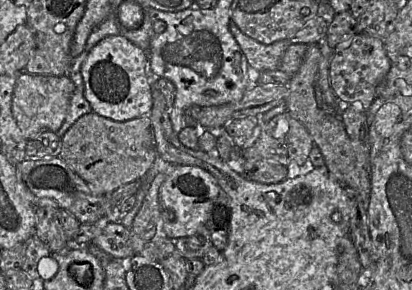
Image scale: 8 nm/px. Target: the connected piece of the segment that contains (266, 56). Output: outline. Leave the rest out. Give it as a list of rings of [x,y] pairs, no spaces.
[[[232,20],[229,29],[253,72],[279,70],[284,52],[290,45],[288,40],[279,40],[271,44],[260,43],[244,34]]]

